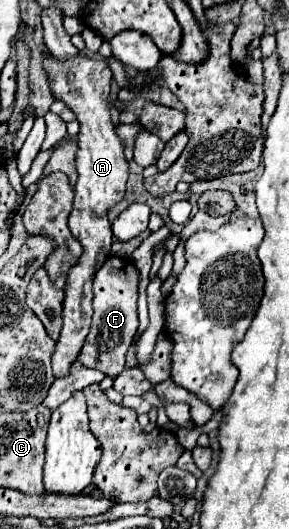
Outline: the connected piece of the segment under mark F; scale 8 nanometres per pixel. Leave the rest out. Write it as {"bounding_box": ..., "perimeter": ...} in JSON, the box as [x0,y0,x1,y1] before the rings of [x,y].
{"bounding_box":[79,255,139,377],"perimeter":[[[111,255],[93,279],[93,321],[91,331],[79,353],[79,363],[91,369],[99,369],[109,377],[117,377],[123,371],[127,349],[137,331],[137,297],[139,297],[139,269],[131,259]]]}

